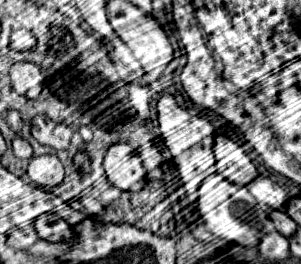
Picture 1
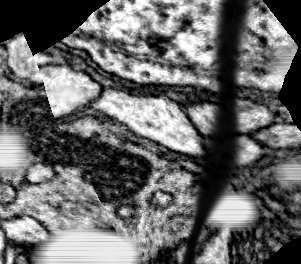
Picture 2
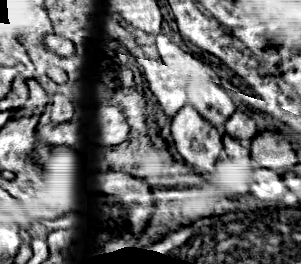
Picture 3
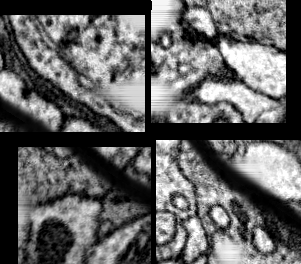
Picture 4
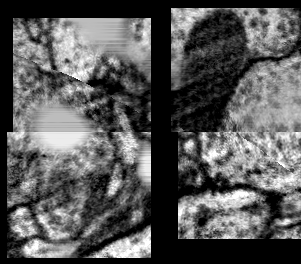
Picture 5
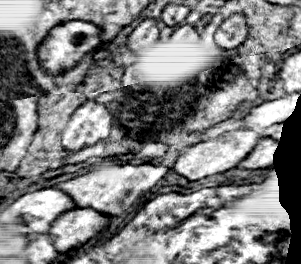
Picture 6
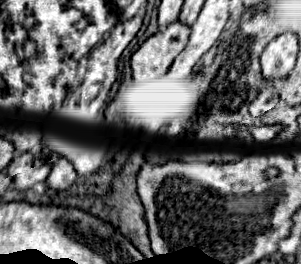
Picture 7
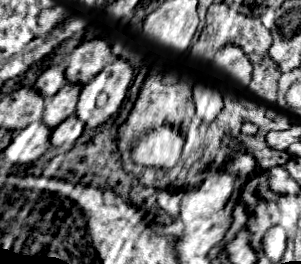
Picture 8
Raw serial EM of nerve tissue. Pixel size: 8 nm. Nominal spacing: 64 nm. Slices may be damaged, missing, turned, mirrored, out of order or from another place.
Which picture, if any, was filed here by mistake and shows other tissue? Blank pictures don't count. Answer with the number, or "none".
5

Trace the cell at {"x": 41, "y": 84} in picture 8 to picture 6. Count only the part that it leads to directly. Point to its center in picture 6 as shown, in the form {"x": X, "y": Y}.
{"x": 39, "y": 250}

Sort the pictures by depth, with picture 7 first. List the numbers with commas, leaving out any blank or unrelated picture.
7, 1, 6, 3, 4, 2, 8

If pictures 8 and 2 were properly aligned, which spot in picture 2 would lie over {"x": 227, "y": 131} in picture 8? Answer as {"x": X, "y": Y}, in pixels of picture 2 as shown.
{"x": 89, "y": 202}

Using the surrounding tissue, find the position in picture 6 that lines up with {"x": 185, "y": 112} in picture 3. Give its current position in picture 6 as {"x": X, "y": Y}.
{"x": 74, "y": 201}

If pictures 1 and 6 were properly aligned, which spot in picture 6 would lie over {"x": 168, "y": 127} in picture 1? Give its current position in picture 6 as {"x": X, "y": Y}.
{"x": 124, "y": 171}

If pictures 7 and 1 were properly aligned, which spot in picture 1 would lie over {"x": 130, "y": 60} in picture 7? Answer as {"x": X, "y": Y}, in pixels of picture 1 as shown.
{"x": 172, "y": 54}

